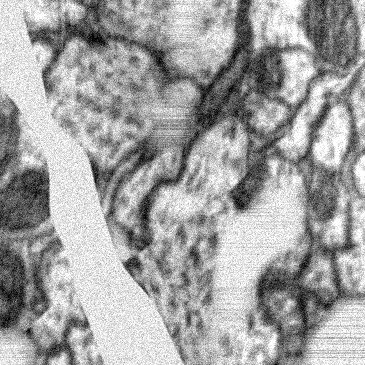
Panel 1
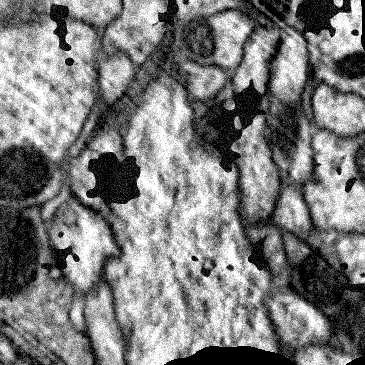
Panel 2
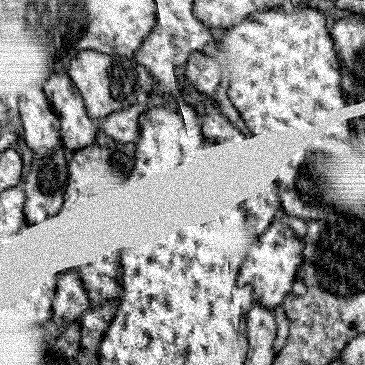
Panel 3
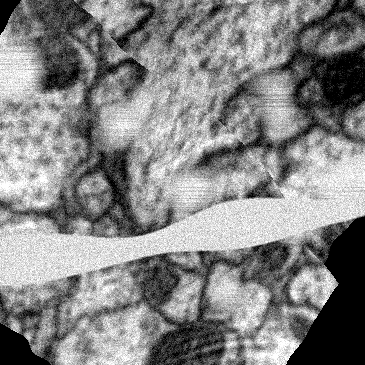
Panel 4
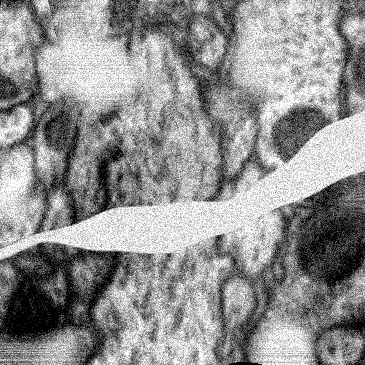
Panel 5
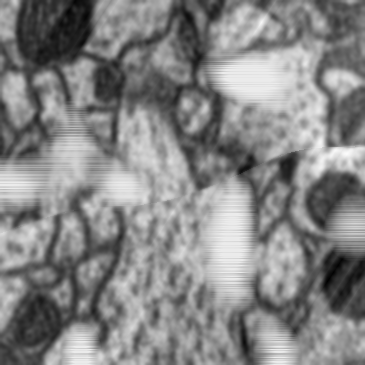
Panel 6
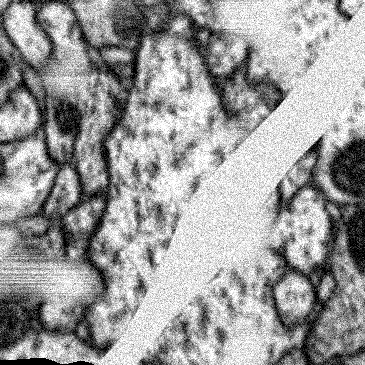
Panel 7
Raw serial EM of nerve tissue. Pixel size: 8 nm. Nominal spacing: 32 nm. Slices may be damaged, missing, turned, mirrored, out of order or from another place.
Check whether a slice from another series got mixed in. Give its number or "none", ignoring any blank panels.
none

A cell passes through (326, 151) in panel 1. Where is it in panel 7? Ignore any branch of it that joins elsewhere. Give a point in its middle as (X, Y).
(31, 41)

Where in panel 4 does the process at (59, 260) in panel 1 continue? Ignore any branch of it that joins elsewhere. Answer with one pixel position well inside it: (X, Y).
(110, 10)

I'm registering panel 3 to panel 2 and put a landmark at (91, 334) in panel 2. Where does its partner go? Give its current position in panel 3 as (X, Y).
(271, 356)

